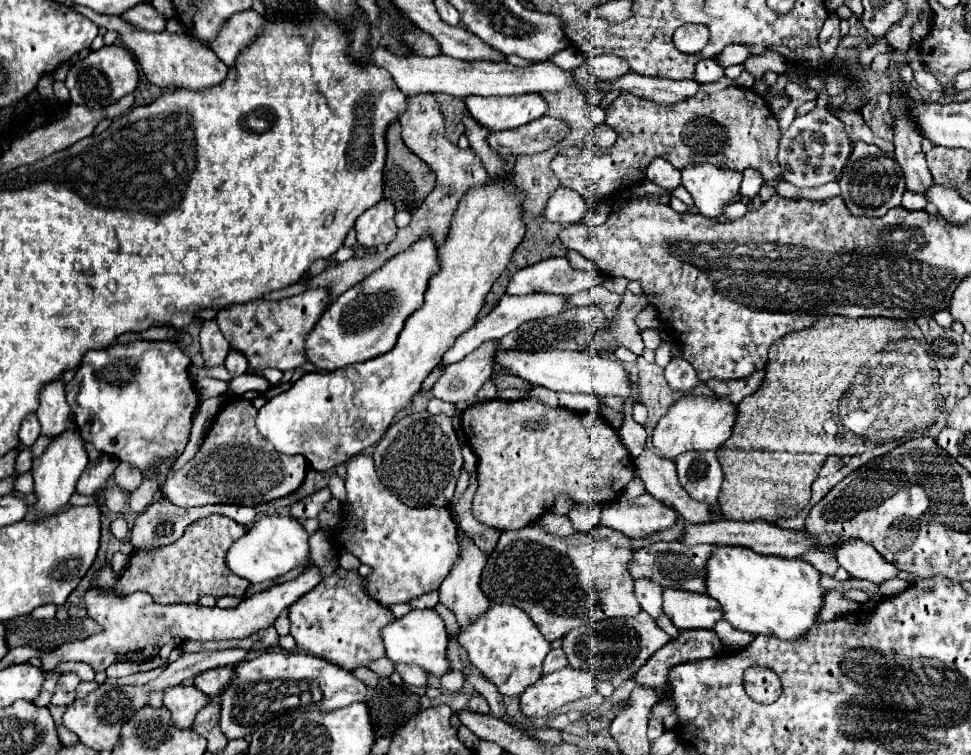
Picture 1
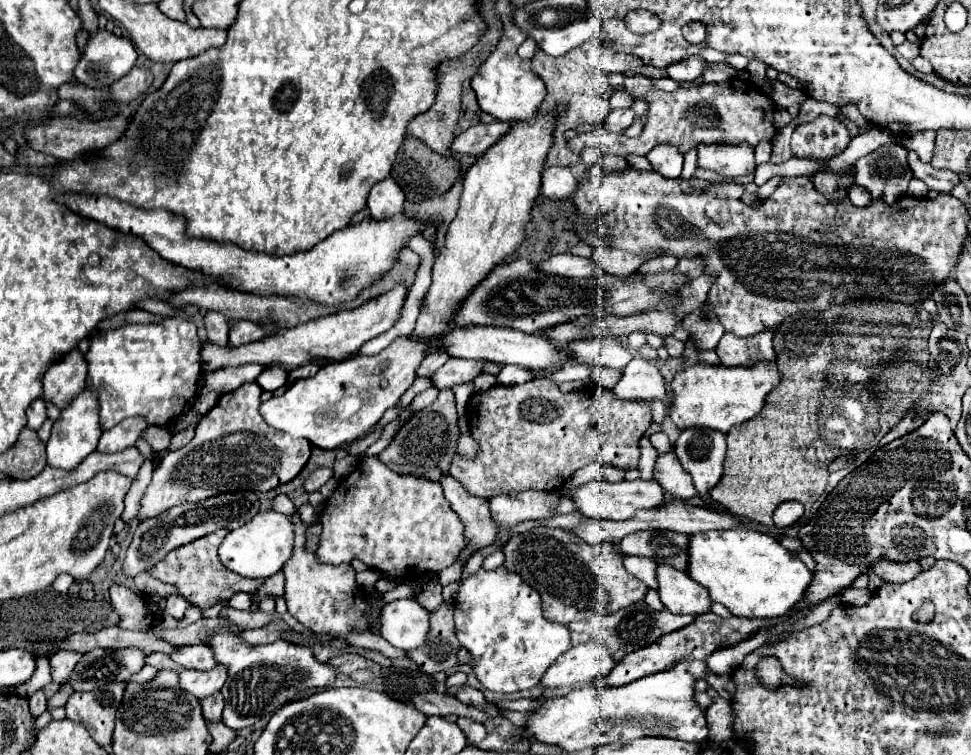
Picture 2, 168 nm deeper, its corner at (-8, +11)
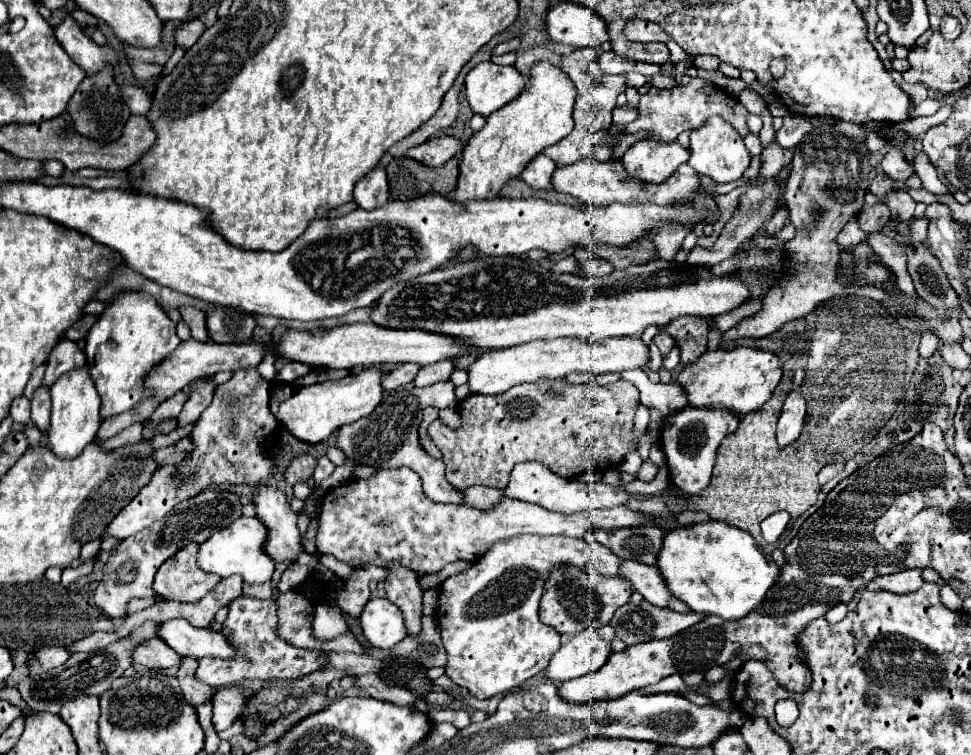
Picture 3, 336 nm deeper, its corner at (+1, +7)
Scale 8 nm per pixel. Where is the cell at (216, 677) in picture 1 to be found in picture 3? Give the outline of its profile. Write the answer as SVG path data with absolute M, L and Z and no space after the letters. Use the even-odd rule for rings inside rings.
M155 637L141 641L131 653L131 663L141 663L149 669L167 669L179 665L179 661L181 657L171 647L159 643Z

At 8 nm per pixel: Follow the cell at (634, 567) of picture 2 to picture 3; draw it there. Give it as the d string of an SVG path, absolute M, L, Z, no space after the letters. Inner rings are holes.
M519 535L505 541L495 541L491 549L473 561L467 569L447 577L439 589L439 629L441 641L447 651L445 675L461 689L465 689L475 699L489 699L499 693L507 693L519 687L529 677L547 669L551 655L559 649L559 633L543 625L537 617L539 599L543 595L543 585L547 573L557 565L579 567L585 573L599 573L607 577L619 575L619 557L603 549L603 545L593 545L583 539L571 537L537 537Z

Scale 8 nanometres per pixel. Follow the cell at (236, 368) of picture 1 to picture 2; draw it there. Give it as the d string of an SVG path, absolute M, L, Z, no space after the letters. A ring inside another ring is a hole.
M238 321L232 329L230 329L230 345L232 347L240 347L240 345L248 345L252 341L260 341L264 337L264 329L260 329L256 323L252 321Z

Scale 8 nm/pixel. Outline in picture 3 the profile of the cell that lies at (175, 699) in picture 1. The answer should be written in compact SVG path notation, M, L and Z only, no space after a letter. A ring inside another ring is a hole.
M241 595L233 603L229 603L229 615L223 623L221 633L225 635L227 643L235 647L233 659L219 659L219 657L203 657L199 659L199 669L195 677L211 687L223 687L231 683L239 683L245 679L299 679L313 671L327 667L329 655L323 651L309 651L299 649L277 635L279 619L277 619L277 601L275 599L257 599Z

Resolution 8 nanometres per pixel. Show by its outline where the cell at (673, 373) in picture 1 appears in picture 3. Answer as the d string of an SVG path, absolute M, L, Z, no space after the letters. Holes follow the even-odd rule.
M657 333L657 335L653 337L653 343L659 347L659 351L661 351L663 355L667 355L667 353L675 347L675 339L673 339L669 333Z

